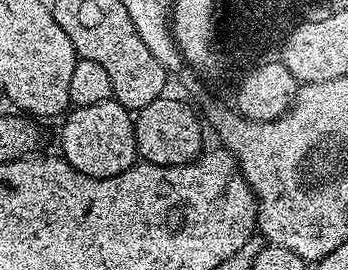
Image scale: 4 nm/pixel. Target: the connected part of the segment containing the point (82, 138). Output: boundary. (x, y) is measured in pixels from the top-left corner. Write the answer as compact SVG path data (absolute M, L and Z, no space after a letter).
M115 100L70 109L61 130L60 153L75 169L92 178L119 176L119 172L131 169L139 158L134 121L134 115Z

